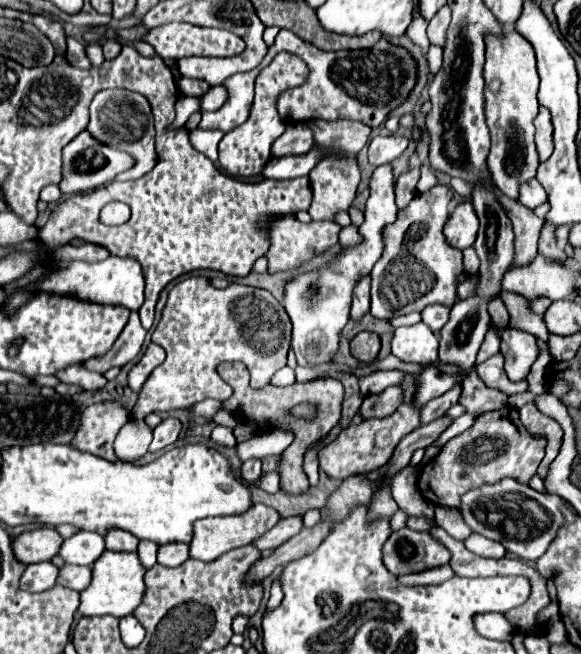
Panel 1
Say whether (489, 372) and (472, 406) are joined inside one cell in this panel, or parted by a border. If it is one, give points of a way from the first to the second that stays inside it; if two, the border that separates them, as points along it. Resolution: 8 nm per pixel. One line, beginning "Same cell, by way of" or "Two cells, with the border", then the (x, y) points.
Two cells, with the border (475, 367), (477, 375), (486, 386), (501, 390), (509, 395)

